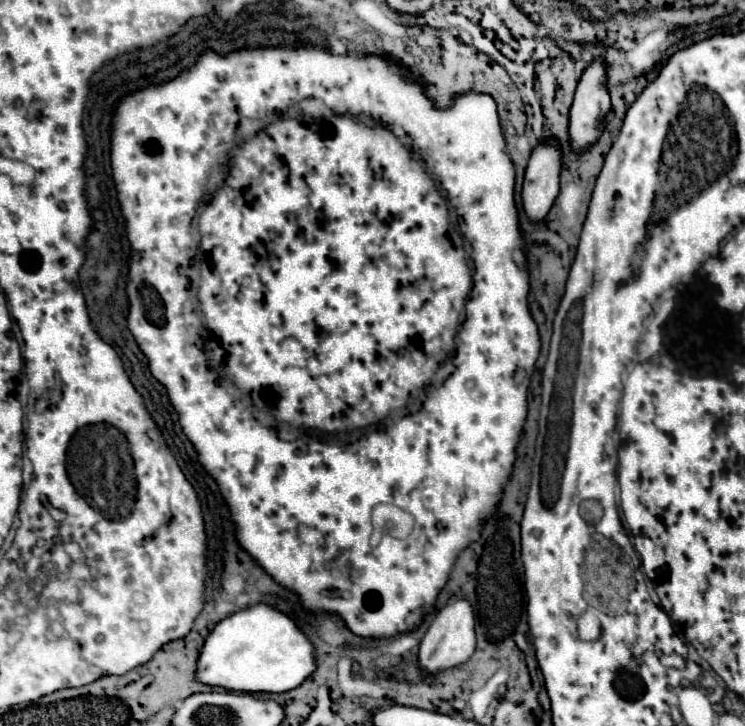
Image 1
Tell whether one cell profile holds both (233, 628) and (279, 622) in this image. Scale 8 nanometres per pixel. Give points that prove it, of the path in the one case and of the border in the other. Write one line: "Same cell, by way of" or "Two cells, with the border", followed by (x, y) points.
Same cell, by way of (256, 631)

